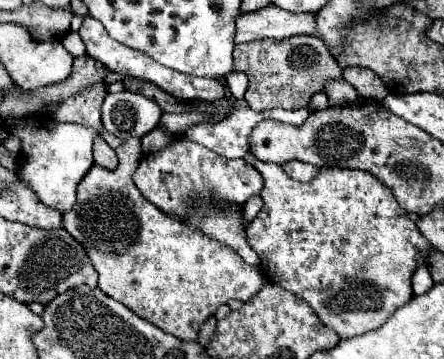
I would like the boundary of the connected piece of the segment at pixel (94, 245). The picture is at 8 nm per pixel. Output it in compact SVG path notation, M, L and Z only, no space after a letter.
M127 139L117 149L117 153L117 169L109 171L101 165L93 165L89 173L81 179L77 187L75 207L63 213L63 227L87 249L87 255L91 257L99 273L99 287L103 289L103 293L127 305L133 313L157 325L159 329L183 341L195 341L203 321L215 315L221 305L229 303L231 299L249 301L255 293L263 289L267 281L257 267L249 267L233 249L227 249L227 245L211 241L203 233L189 229L183 221L175 217L167 217L155 205L145 201L145 197L139 193L131 179L139 165L139 157L143 155L139 139Z

